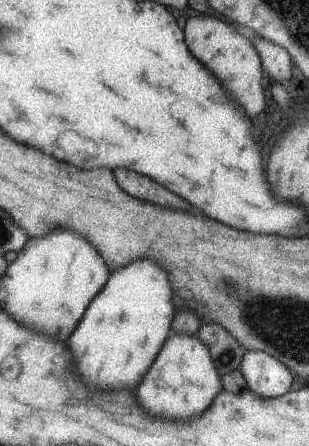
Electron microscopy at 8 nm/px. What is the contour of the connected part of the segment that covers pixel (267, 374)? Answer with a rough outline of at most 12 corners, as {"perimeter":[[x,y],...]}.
{"perimeter":[[246,351],[239,369],[263,398],[285,394],[293,380],[284,363]]}

